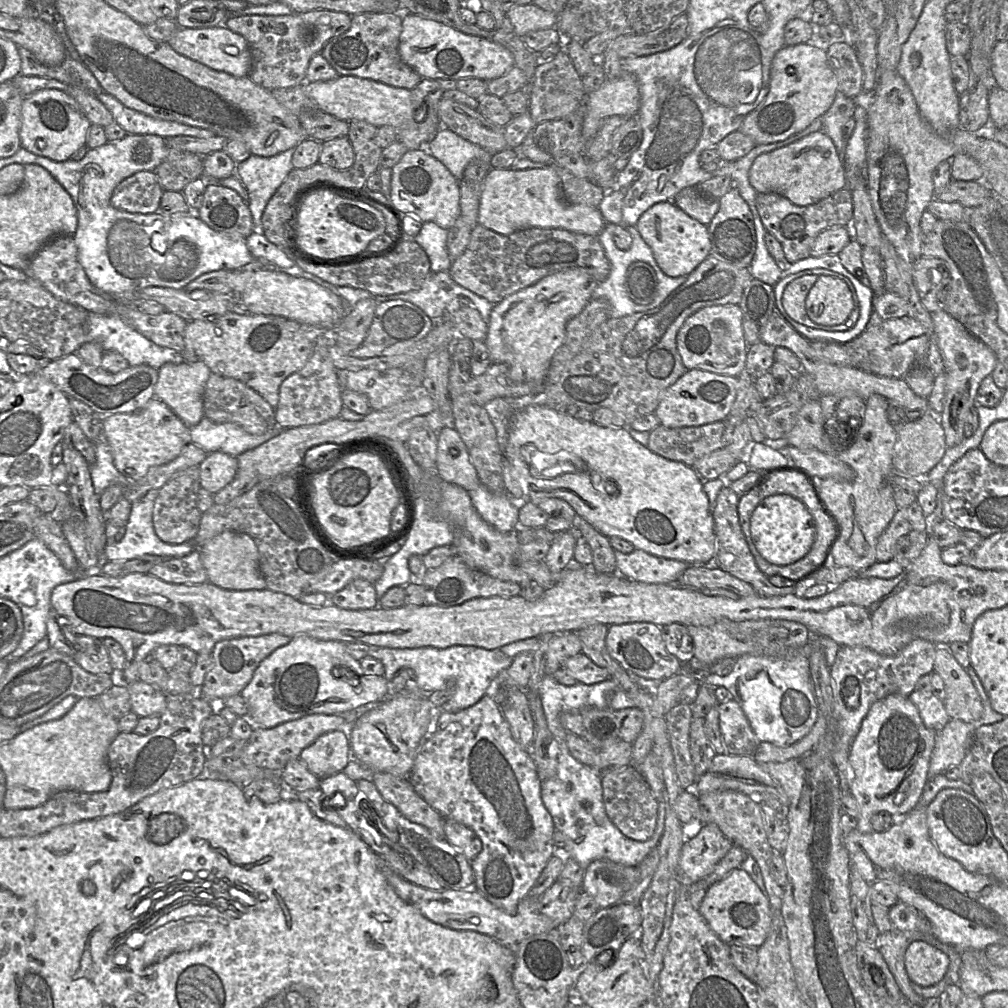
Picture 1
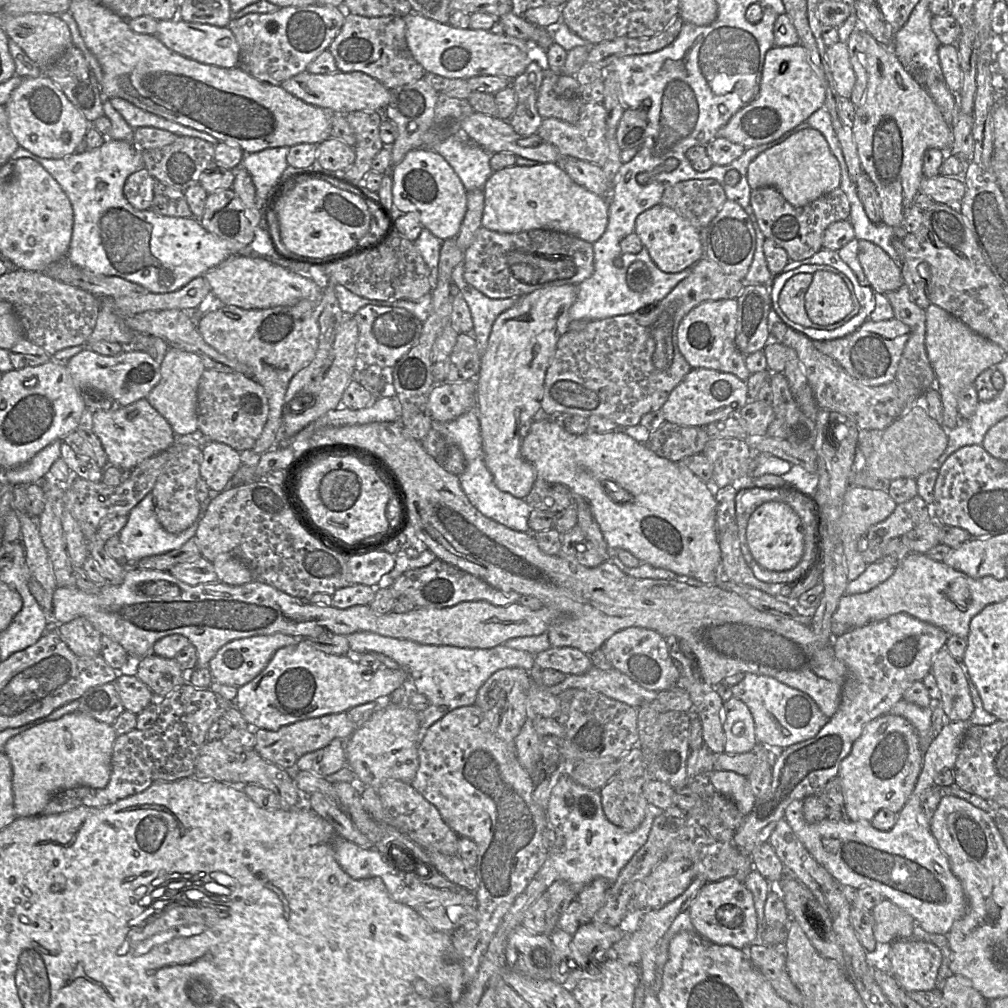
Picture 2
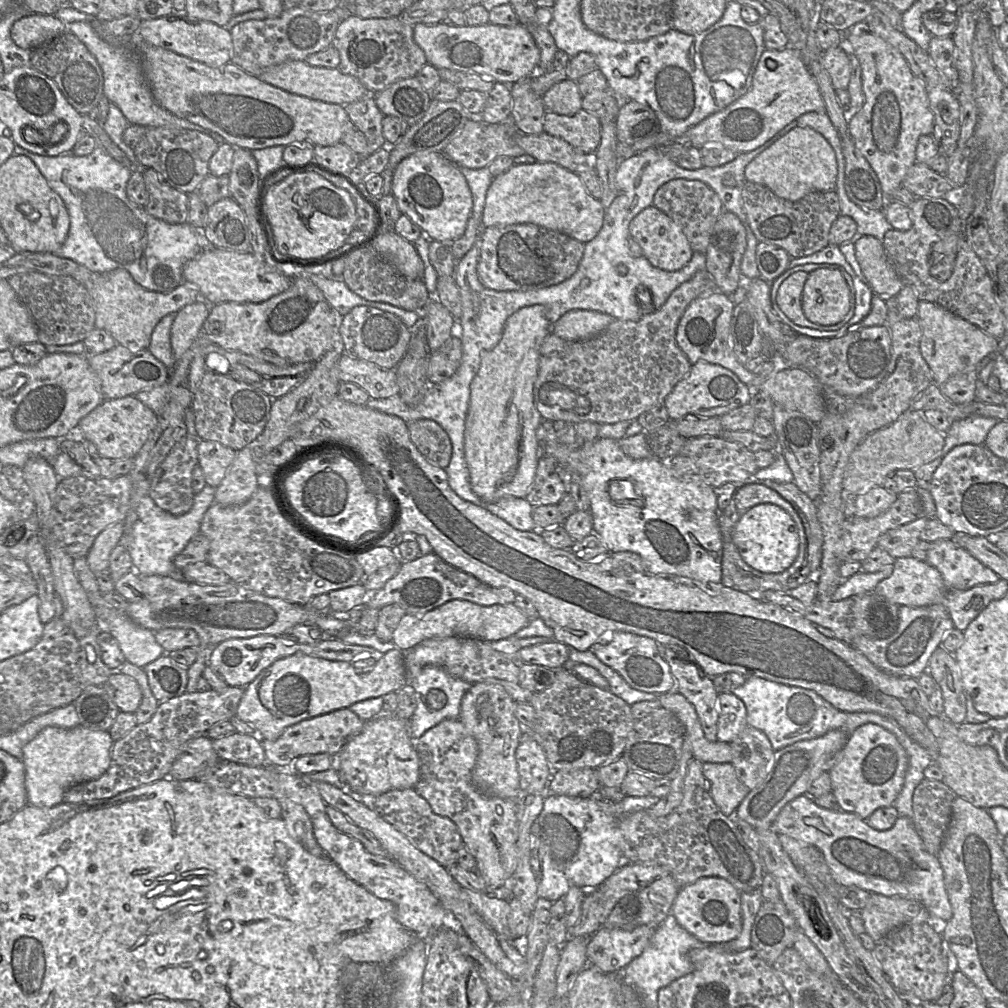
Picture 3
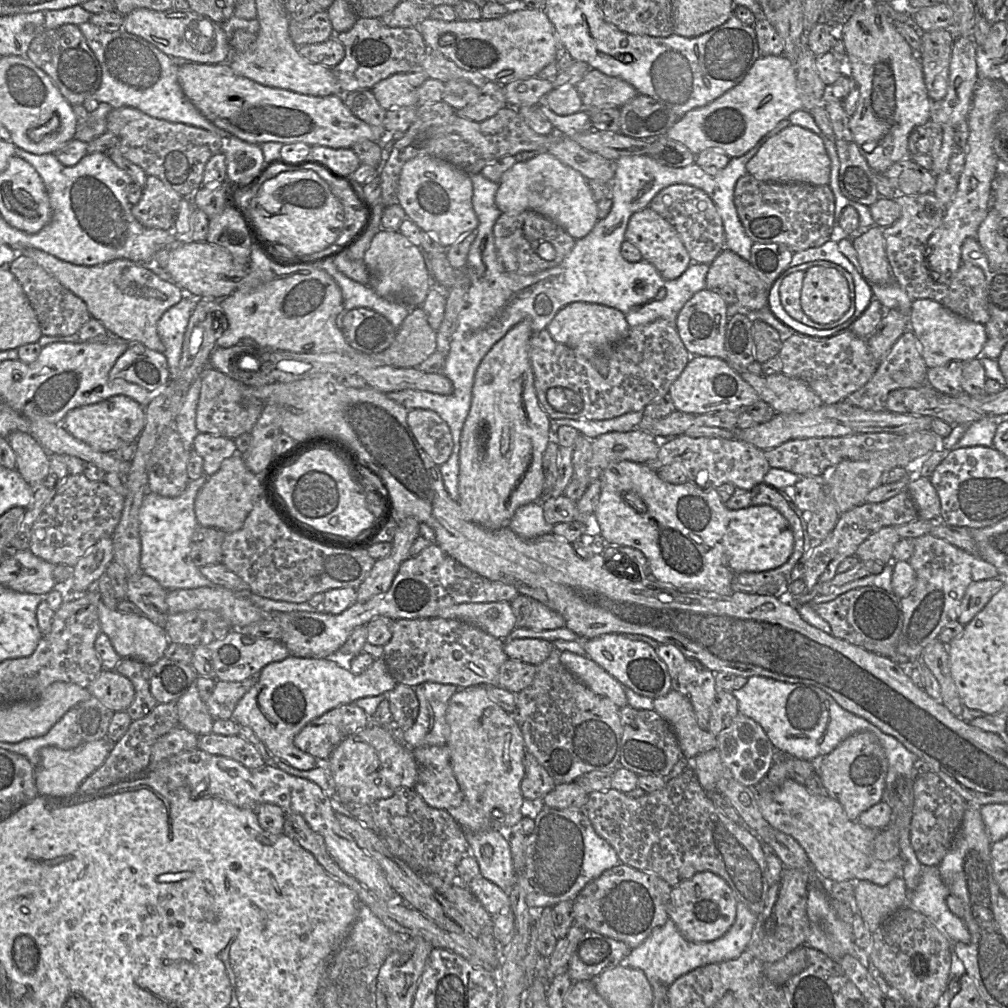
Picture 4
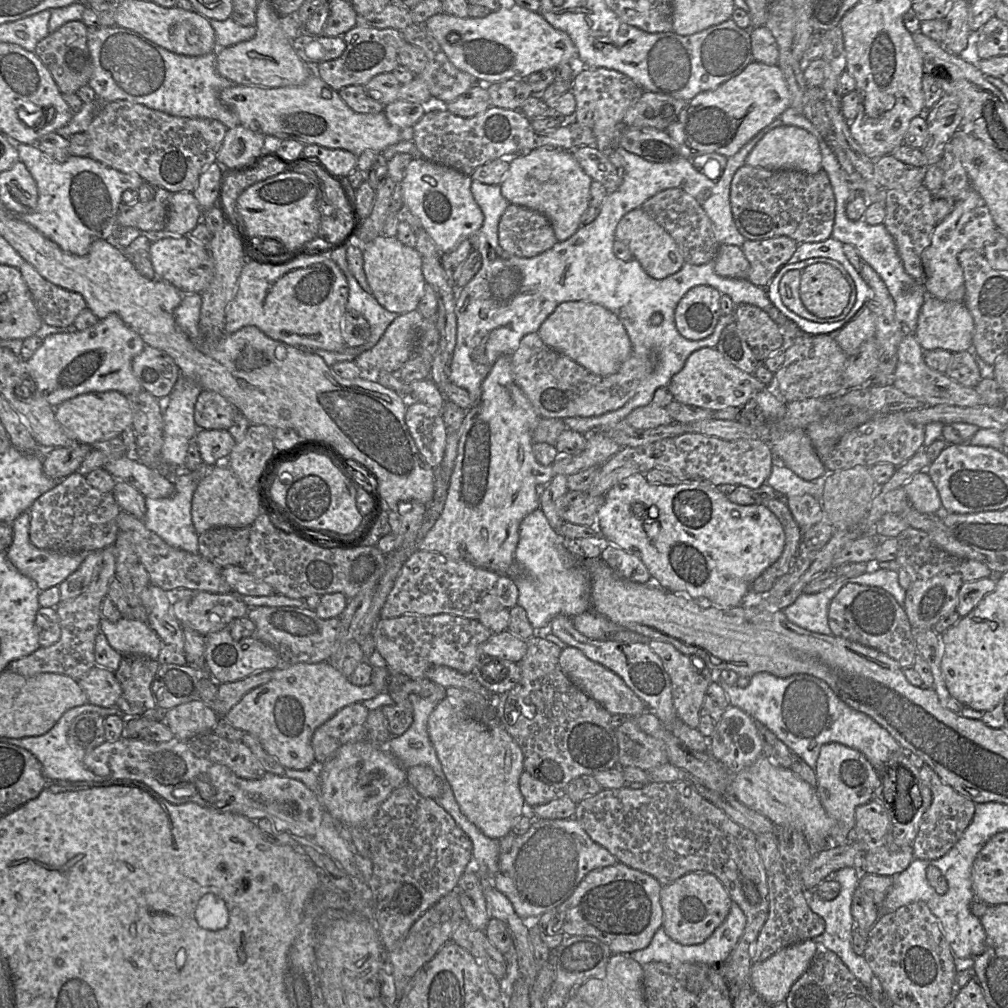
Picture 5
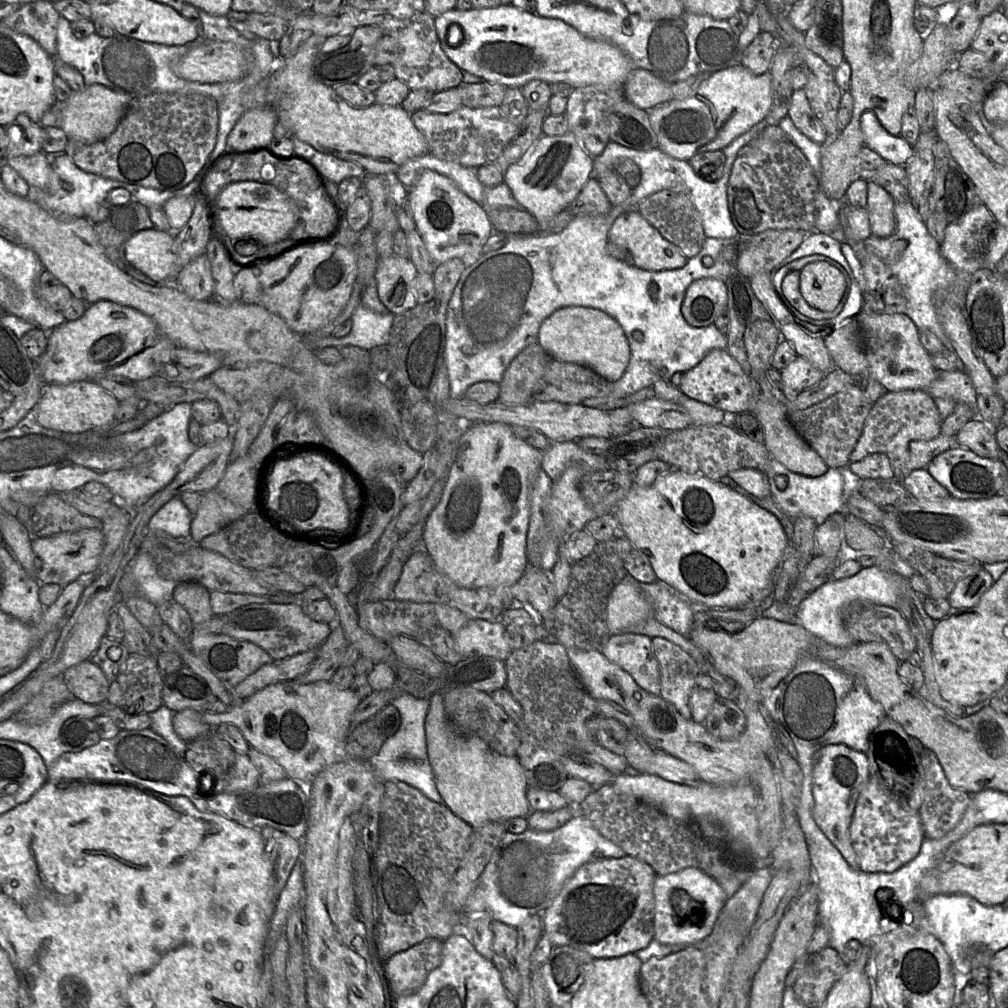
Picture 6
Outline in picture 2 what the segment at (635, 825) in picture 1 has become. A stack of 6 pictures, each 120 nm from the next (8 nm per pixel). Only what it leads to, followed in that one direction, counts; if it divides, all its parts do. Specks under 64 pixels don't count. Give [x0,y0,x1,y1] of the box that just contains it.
[599,776,648,830]

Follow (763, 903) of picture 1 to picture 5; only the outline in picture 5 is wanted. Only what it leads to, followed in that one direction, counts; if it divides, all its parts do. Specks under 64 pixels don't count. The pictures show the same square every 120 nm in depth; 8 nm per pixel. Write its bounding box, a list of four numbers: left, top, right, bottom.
[660,871,732,945]

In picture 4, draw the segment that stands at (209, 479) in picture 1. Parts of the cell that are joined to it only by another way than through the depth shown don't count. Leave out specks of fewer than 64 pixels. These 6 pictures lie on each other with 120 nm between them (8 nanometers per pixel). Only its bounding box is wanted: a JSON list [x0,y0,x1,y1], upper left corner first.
[192,432,236,477]

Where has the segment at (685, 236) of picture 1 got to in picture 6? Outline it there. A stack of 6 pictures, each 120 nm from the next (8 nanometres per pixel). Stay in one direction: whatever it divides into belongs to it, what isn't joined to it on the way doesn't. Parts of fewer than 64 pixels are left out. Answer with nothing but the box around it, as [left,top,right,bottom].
[609,208,688,271]

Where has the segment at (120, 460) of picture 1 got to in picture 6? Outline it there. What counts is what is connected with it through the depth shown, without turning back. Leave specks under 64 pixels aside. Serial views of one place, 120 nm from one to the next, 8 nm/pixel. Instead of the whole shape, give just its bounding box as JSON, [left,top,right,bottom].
[32,381,119,433]

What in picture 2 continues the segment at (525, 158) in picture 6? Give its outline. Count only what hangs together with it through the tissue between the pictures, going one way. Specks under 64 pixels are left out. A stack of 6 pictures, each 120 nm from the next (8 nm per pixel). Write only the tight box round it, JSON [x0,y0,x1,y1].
[482,163,609,243]

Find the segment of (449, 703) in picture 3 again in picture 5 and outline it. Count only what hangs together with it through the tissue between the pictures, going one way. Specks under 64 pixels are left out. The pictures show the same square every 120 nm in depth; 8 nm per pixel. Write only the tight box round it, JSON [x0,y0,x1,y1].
[384,694,446,794]

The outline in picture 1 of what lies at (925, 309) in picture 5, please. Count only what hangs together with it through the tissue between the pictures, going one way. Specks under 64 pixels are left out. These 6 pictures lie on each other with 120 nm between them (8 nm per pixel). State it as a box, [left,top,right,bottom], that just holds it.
[931,310,998,447]

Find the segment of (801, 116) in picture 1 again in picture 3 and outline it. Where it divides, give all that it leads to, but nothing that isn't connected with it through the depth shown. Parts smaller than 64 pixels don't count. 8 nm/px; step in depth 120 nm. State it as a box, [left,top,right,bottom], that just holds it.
[683,46,824,154]

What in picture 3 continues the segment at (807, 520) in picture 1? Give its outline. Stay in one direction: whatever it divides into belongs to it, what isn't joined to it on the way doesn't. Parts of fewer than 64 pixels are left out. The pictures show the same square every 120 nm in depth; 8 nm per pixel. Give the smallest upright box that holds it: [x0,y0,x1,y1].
[732,503,799,573]

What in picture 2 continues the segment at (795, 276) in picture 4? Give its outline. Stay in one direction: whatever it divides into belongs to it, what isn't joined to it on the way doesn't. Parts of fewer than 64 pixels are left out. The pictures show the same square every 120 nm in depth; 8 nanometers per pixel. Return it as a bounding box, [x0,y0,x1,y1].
[778,273,858,331]

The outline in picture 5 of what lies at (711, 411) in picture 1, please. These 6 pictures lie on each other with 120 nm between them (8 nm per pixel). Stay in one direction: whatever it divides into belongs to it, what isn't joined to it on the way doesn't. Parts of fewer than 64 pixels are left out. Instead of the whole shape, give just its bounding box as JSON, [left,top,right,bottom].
[669,347,786,422]

